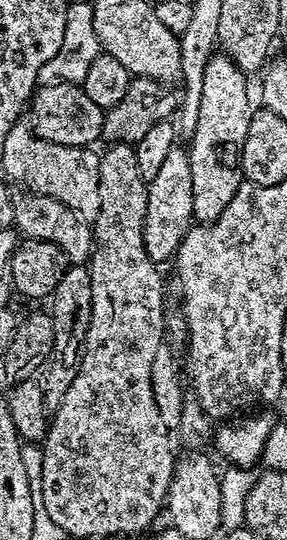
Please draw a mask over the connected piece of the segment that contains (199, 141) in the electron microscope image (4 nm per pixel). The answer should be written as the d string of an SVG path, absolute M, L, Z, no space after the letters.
M207 66L204 89L200 93L200 113L194 122L194 133L188 139L194 210L192 219L198 225L209 225L217 221L220 213L224 213L228 201L232 201L236 190L234 171L236 175L240 167L240 140L248 122L246 83L238 79L242 77L237 70L226 67Z

